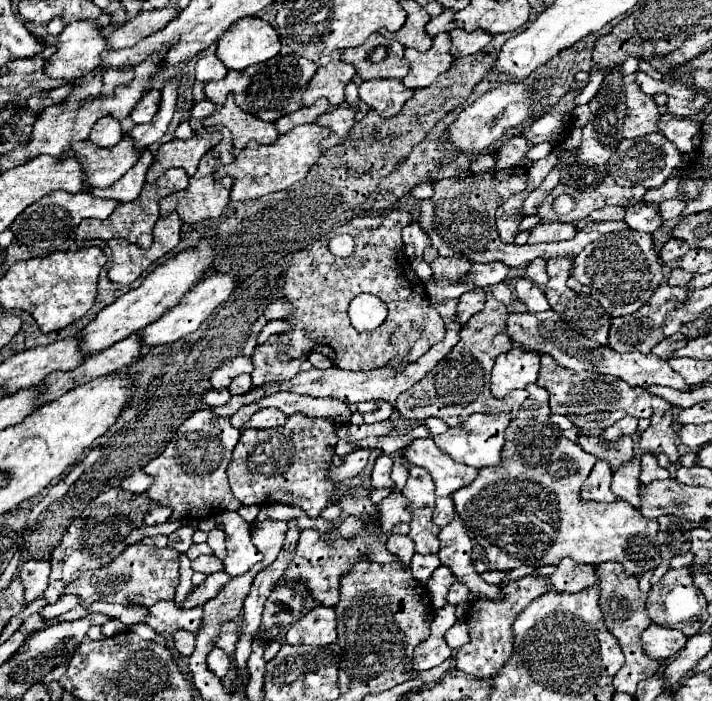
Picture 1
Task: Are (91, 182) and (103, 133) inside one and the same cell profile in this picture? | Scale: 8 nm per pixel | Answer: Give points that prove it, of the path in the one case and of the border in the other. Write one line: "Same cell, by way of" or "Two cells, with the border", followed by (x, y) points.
Two cells, with the border (90, 139), (96, 146), (108, 149), (116, 146), (126, 136)

